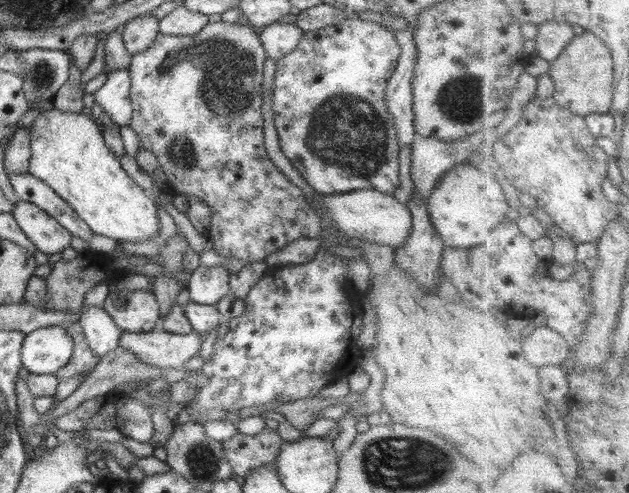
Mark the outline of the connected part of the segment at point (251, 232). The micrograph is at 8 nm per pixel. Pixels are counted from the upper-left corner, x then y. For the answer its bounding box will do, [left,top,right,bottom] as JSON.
[127,22,322,262]

